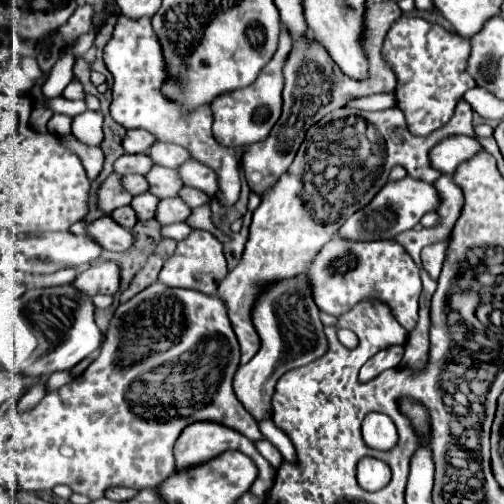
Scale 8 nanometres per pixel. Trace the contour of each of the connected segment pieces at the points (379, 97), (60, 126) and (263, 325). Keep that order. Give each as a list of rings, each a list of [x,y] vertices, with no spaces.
[[[376,94],[376,96],[358,98],[358,100],[348,102],[348,108],[358,108],[358,110],[386,110],[392,106],[396,106],[394,94]]]
[[[54,114],[50,118],[50,122],[48,122],[48,132],[58,134],[58,136],[64,136],[64,134],[70,134],[70,126],[72,126],[72,118],[70,116]]]
[[[306,274],[280,282],[280,286],[272,286],[272,290],[268,290],[268,294],[256,302],[252,318],[262,346],[248,364],[238,368],[234,376],[234,394],[257,422],[270,418],[266,406],[272,407],[274,388],[288,370],[310,364],[328,352],[328,338],[318,314],[320,310],[312,300]]]

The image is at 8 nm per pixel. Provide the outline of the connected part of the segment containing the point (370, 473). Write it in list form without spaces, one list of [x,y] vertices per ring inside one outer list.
[[[368,456],[358,463],[356,478],[366,492],[378,492],[390,482],[390,468],[386,462]]]

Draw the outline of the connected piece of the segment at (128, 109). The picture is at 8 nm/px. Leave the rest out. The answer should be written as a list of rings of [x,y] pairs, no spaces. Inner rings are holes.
[[[118,14],[118,22],[114,26],[114,32],[112,32],[112,38],[108,40],[106,48],[104,48],[104,62],[106,62],[106,68],[112,72],[114,76],[114,84],[112,84],[112,104],[110,104],[110,114],[112,118],[124,126],[126,130],[132,130],[132,128],[144,128],[152,134],[156,134],[158,140],[164,140],[164,142],[172,142],[172,144],[180,144],[188,150],[192,150],[192,158],[204,162],[206,166],[212,166],[216,172],[218,172],[218,178],[220,178],[220,190],[216,194],[216,198],[220,200],[220,204],[224,206],[232,206],[236,200],[238,200],[238,194],[240,194],[240,162],[242,162],[242,156],[244,156],[244,148],[228,148],[228,146],[222,146],[214,140],[212,136],[212,110],[210,106],[200,106],[198,110],[192,110],[192,112],[184,112],[182,106],[174,100],[170,100],[164,92],[162,92],[162,86],[164,82],[170,78],[168,70],[166,70],[166,60],[162,56],[162,46],[158,42],[158,36],[154,34],[152,30],[152,24],[150,24],[150,18],[140,18],[140,20],[134,20],[134,18],[128,18],[124,14]]]

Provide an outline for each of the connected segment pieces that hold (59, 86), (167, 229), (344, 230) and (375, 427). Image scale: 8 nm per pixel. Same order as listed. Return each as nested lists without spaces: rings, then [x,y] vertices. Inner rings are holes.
[[[68,46],[60,53],[60,58],[53,66],[52,72],[48,74],[48,80],[42,86],[42,92],[44,92],[46,98],[62,96],[62,90],[74,78],[74,63],[75,57],[72,52],[72,47]]]
[[[178,222],[178,224],[164,226],[164,228],[162,228],[162,236],[164,236],[164,238],[174,238],[174,240],[182,240],[182,238],[186,238],[190,232],[192,232],[192,228],[190,228],[188,222]]]
[[[410,176],[402,180],[390,180],[378,194],[364,210],[358,210],[356,214],[352,214],[352,218],[344,220],[338,236],[352,240],[392,240],[400,232],[414,228],[424,214],[434,212],[440,206],[440,194],[436,186]]]
[[[368,414],[362,422],[364,442],[379,451],[391,450],[398,442],[396,426],[386,414]]]

